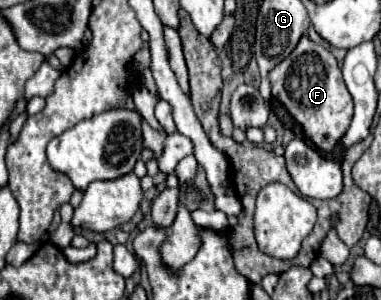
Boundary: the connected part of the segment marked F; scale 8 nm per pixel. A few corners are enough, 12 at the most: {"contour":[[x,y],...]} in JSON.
{"contour":[[305,34],[273,98],[331,152],[354,111],[335,56]]}

